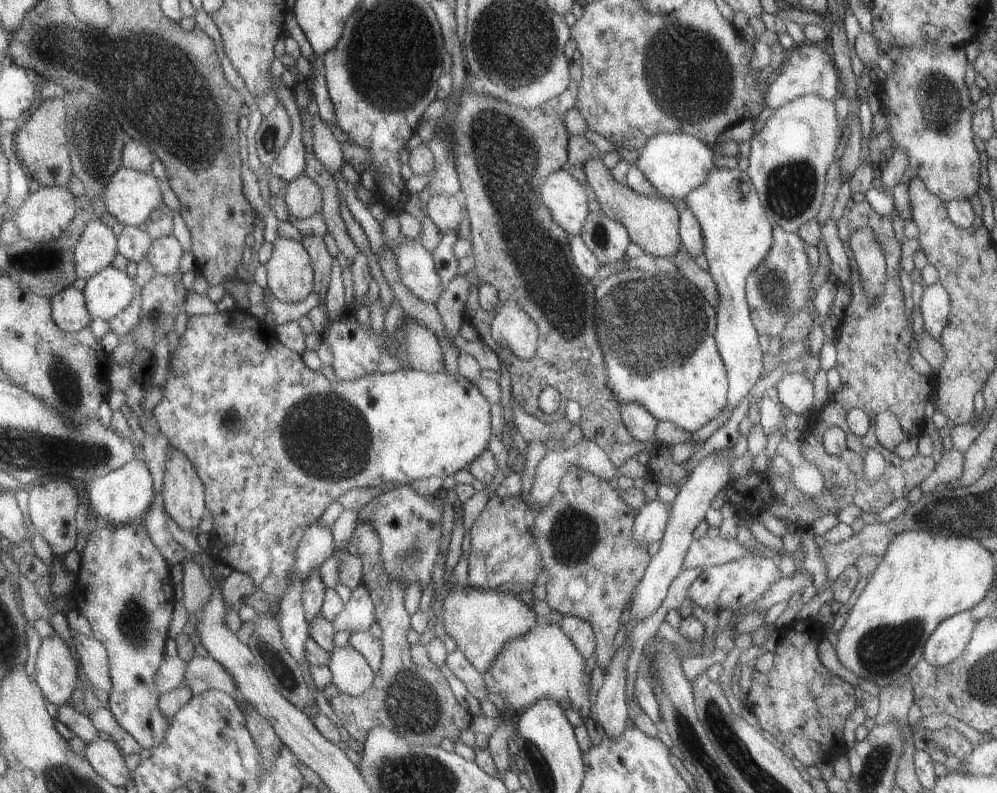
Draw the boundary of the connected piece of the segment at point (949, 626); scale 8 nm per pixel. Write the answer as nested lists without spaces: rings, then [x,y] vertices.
[[[968,610],[942,620],[925,640],[922,659],[934,667],[951,662],[967,646],[973,625],[974,620]]]

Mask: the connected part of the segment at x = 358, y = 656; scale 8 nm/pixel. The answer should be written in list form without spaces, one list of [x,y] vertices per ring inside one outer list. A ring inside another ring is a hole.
[[[350,644],[335,647],[330,653],[328,665],[339,693],[361,696],[371,689],[376,681],[376,672],[367,658]]]

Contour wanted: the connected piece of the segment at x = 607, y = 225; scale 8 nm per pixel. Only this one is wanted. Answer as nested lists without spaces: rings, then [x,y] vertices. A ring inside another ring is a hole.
[[[588,212],[579,235],[600,265],[624,258],[625,248],[630,242],[625,227],[602,212]]]

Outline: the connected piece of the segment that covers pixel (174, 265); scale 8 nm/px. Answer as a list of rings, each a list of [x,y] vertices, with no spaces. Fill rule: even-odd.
[[[171,234],[152,242],[147,260],[153,264],[157,273],[175,274],[179,272],[183,252],[185,249],[181,246],[178,237]]]

